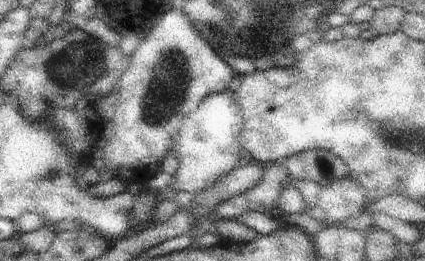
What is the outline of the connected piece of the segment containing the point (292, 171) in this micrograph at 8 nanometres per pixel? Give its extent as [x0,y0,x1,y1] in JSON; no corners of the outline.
[286,151,350,187]

